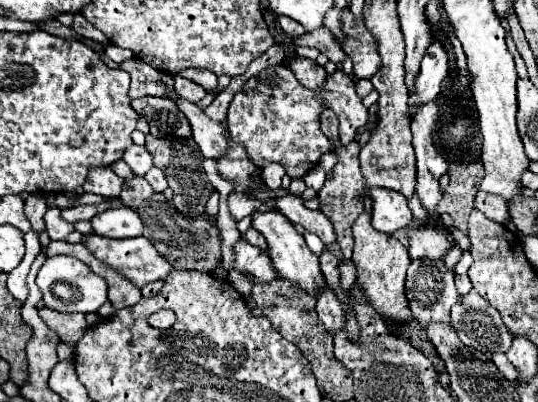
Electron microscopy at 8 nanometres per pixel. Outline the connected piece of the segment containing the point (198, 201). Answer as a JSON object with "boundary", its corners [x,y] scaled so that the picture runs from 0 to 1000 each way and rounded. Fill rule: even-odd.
{"boundary":[[[273,333],[273,353],[270,368],[277,373],[277,383],[284,383],[284,413],[292,413],[296,423],[307,428],[307,443],[314,453],[314,468],[322,473],[322,493],[314,502],[322,502],[325,522],[336,532],[348,532],[351,542],[370,542],[381,527],[381,507],[396,478],[392,453],[385,448],[385,433],[377,428],[377,383],[366,363],[366,353],[359,343],[351,348],[333,348],[333,353],[310,353],[303,343],[284,343],[281,333]]]}

